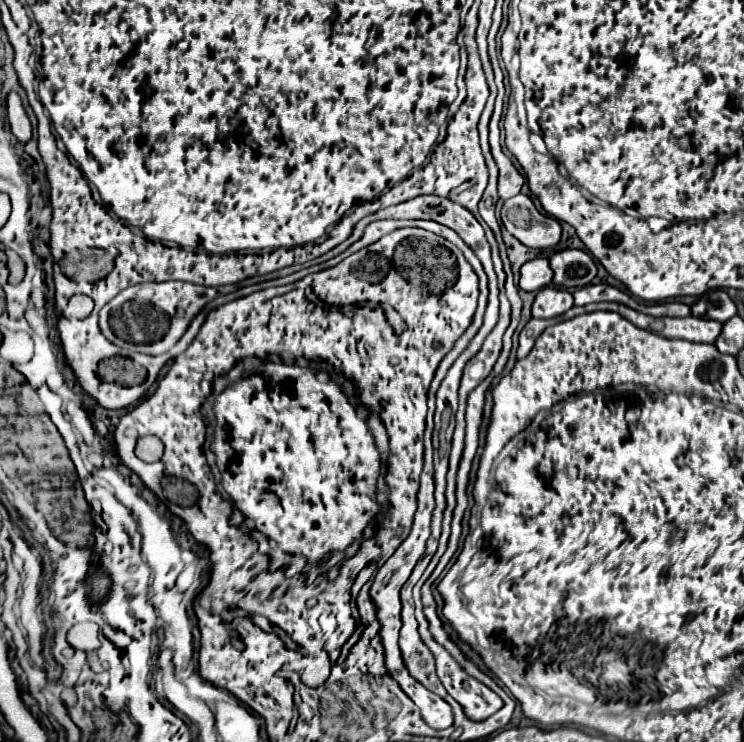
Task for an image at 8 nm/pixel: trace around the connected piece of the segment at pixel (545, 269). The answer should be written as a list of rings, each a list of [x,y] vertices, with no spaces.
[[[534,258],[526,262],[520,270],[520,288],[522,290],[540,290],[552,282],[552,268],[546,258]]]

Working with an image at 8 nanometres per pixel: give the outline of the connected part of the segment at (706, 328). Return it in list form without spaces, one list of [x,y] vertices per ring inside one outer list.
[[[678,318],[678,338],[688,342],[704,342],[714,344],[722,334],[722,324],[708,318]]]

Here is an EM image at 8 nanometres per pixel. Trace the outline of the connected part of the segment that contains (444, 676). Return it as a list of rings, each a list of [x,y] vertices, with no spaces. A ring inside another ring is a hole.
[[[422,624],[418,628],[418,632],[420,632],[424,644],[430,648],[430,652],[436,658],[436,672],[438,672],[438,678],[440,678],[442,686],[464,708],[464,712],[470,720],[482,722],[482,720],[490,718],[492,714],[496,714],[502,708],[500,696],[494,694],[482,682],[468,676],[456,664],[456,660],[452,660],[452,656],[438,642],[434,642],[426,624]]]

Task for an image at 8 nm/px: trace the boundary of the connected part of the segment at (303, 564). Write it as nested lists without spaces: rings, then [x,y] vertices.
[[[301,554],[294,556],[288,563],[285,565],[285,575],[287,577],[292,577],[300,572],[305,571],[308,567],[308,563],[305,557]]]

